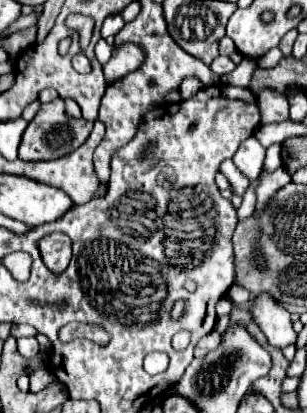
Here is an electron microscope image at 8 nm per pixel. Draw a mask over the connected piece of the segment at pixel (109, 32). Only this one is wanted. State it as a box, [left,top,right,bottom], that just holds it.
[100,16,124,38]

